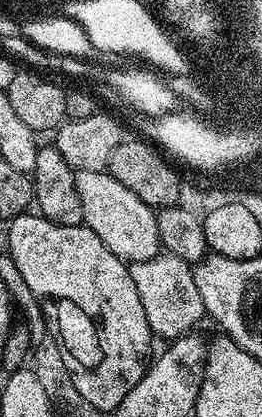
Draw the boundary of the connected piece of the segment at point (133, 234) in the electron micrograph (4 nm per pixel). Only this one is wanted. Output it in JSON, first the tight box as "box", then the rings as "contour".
{"box":[75,171,161,262],"contour":[[[78,171],[75,175],[77,195],[81,195],[83,208],[83,224],[88,225],[117,255],[125,262],[144,261],[153,259],[161,251],[161,238],[159,236],[159,217],[152,206],[146,205],[125,183],[117,183],[117,179],[110,172],[104,171]]]}

